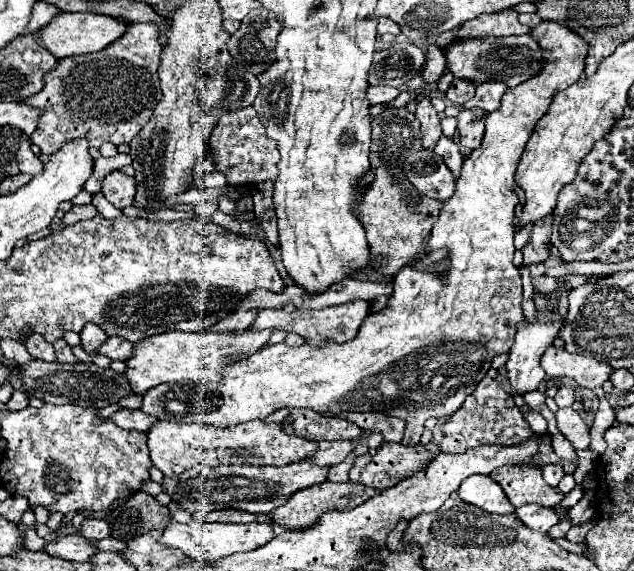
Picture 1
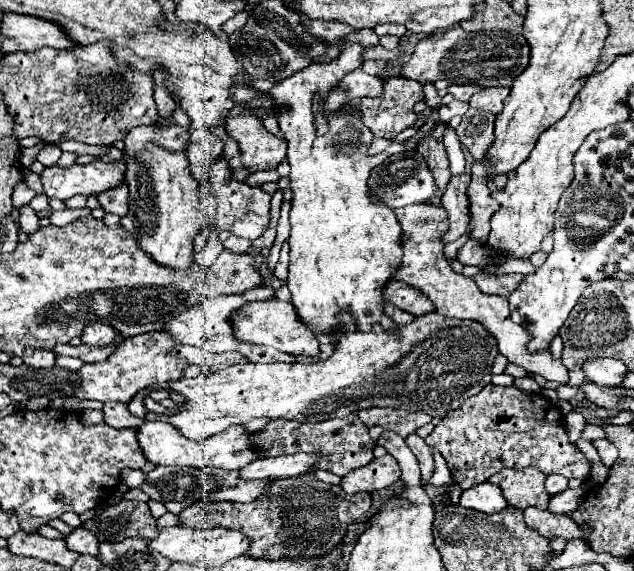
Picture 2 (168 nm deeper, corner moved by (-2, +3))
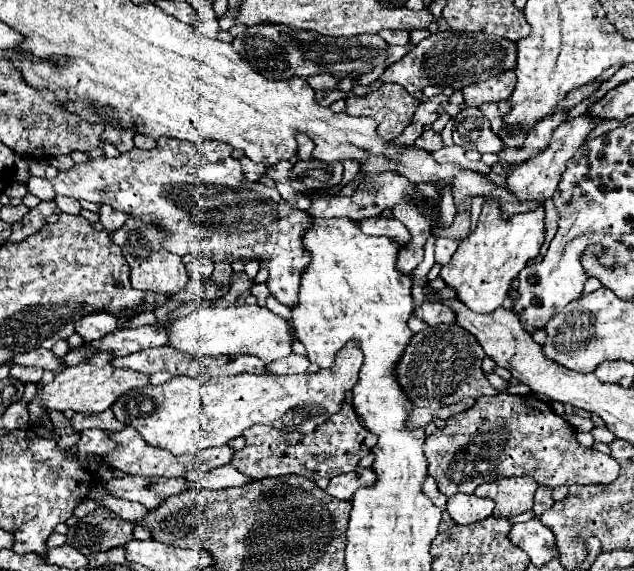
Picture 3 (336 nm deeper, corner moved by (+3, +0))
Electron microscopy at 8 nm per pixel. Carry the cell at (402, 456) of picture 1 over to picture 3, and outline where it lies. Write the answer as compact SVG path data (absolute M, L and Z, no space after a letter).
M356 467L350 473L342 473L342 475L336 475L334 479L330 479L330 485L326 487L326 493L340 499L340 501L350 501L354 491L362 485L372 485L376 481L374 477L376 475L374 475L372 469Z

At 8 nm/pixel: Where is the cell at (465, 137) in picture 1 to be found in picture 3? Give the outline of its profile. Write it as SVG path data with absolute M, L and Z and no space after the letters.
M464 107L454 117L454 143L478 153L500 153L504 143L490 131L490 121L476 107Z

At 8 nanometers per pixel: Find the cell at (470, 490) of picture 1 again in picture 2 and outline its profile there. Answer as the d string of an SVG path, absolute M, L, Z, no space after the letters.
M481 482L479 486L471 486L461 492L459 504L463 508L479 510L485 514L495 514L507 506L507 500L503 498L503 492L499 490L499 486L491 482Z

